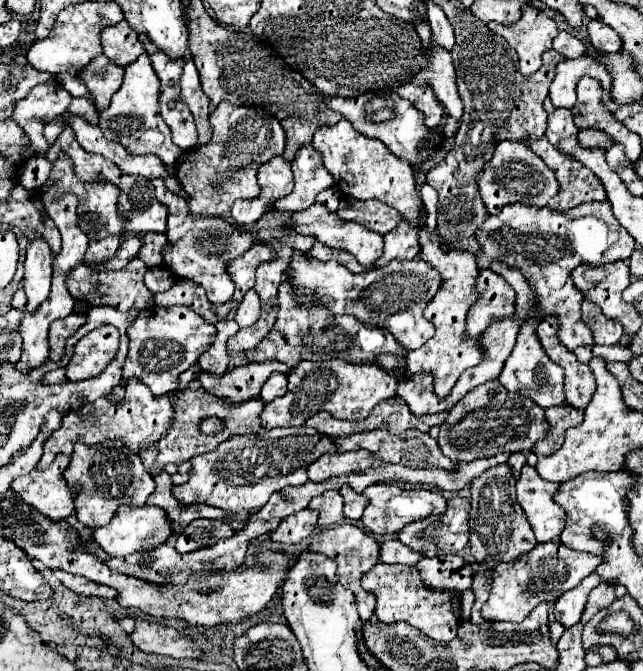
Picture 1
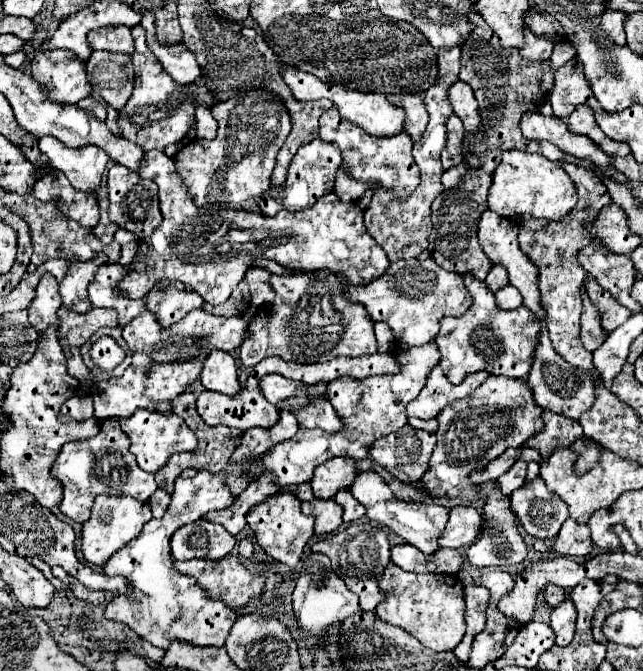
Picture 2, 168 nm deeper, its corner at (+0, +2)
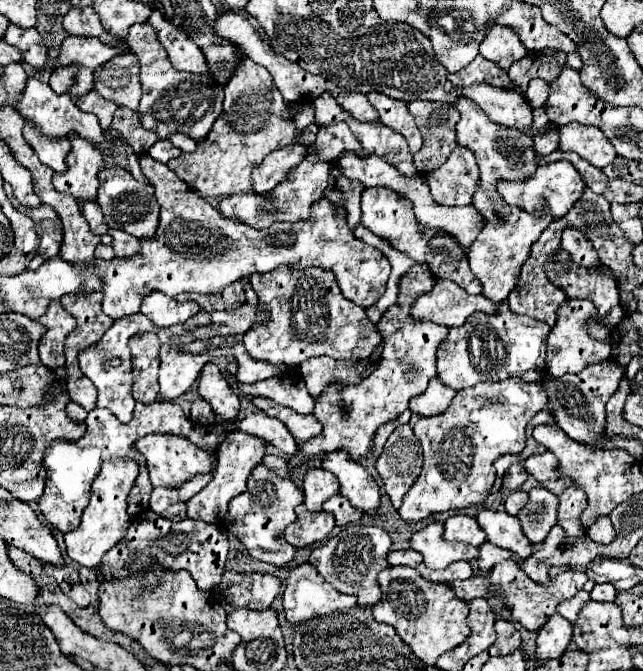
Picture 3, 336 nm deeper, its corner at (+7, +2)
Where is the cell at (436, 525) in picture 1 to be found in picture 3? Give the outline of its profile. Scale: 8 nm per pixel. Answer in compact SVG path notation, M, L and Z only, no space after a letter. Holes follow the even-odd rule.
M452 515L444 523L444 539L446 541L462 541L462 543L480 547L486 541L486 533L478 525L476 517Z

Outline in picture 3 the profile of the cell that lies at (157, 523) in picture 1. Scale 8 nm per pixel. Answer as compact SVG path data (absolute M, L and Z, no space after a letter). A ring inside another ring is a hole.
M132 459L122 461L106 461L100 475L96 477L90 493L90 503L86 505L82 513L82 523L64 535L66 541L66 553L72 561L76 561L82 567L98 567L102 557L120 543L120 539L126 535L128 527L132 525L132 517L128 515L126 497L130 493L130 487L138 475L138 463Z

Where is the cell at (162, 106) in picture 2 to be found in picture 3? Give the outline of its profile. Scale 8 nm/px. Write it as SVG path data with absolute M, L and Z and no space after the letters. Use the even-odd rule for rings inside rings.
M148 23L132 25L130 33L126 37L128 49L138 57L140 61L140 81L146 81L146 89L142 93L140 105L138 105L138 117L146 131L154 131L158 139L168 139L172 133L184 133L192 137L194 141L200 141L210 131L212 123L216 121L220 109L224 91L212 85L208 75L194 75L194 73L178 73L168 57L162 45L156 41L156 31Z

